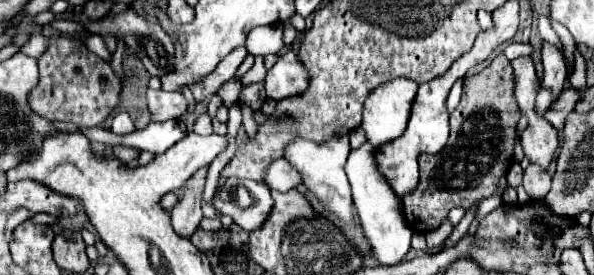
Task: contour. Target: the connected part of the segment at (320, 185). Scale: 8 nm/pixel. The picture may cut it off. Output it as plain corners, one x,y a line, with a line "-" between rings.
335,135
323,145
317,145
313,141
299,137
299,139
295,139
295,143
291,143
287,147
287,153
285,153
285,159
299,173
303,173
303,183
307,185
307,189
323,201
325,211
331,211
339,219
345,219
345,221
351,221
353,211
355,211
355,205
353,205
353,199
351,199
351,187
349,187
349,181
347,181
347,175
345,175
345,161
347,161
349,149
351,147
349,147
347,135

